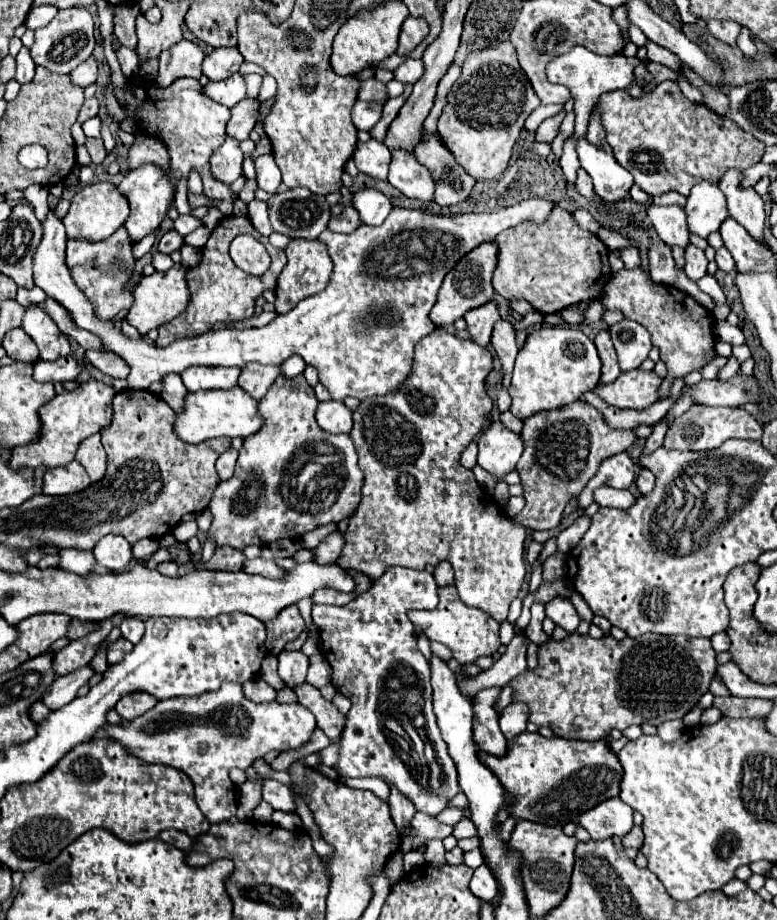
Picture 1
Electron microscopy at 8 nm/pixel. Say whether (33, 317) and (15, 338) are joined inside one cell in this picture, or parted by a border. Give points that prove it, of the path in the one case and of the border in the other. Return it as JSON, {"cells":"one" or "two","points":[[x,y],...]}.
{"cells":"two","points":[[21,327],[32,338],[32,341],[34,341],[34,343],[38,346],[39,359]]}

